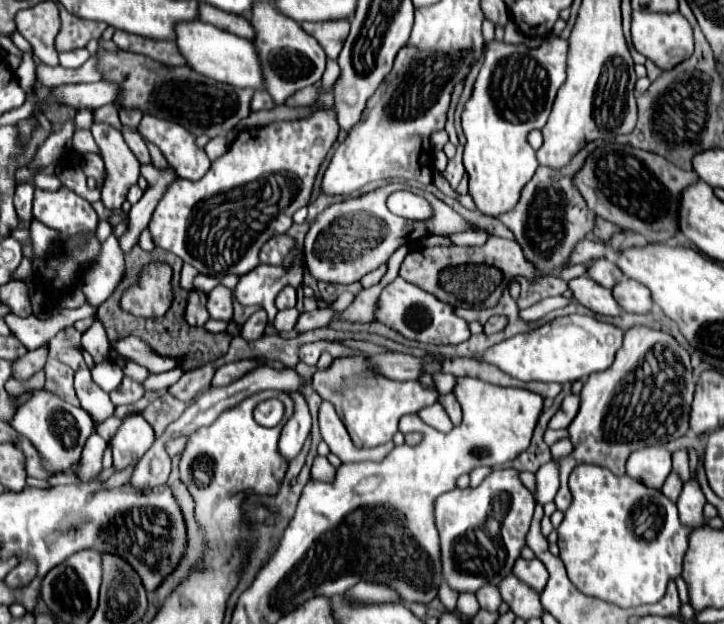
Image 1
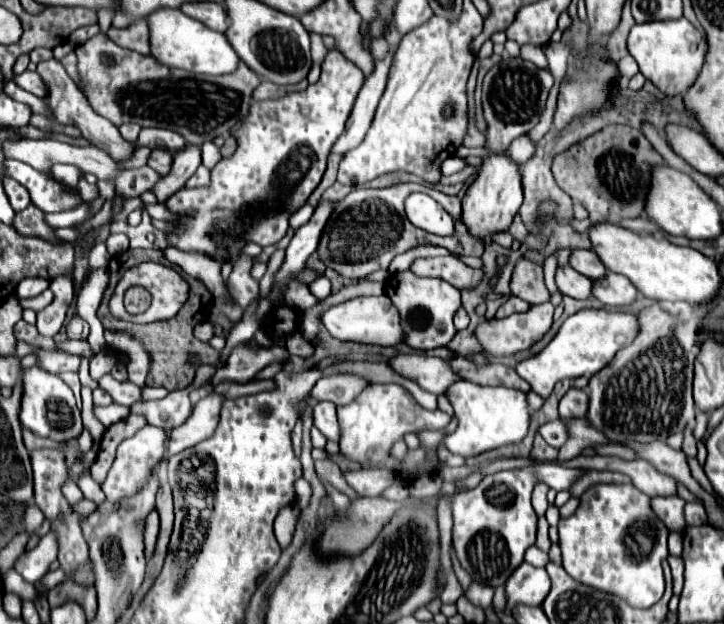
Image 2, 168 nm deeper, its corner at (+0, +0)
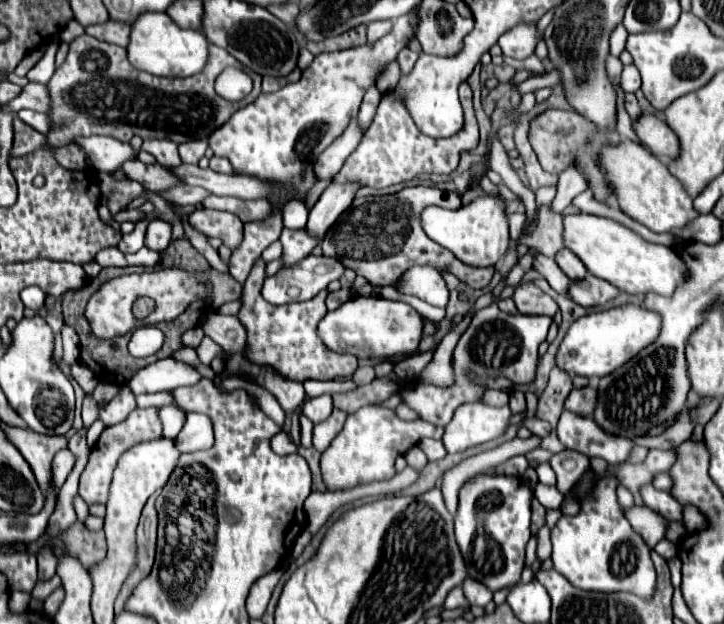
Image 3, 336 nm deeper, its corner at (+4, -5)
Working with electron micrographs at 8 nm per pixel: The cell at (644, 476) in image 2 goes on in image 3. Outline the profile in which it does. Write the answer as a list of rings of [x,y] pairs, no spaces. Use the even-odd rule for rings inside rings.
[[[647,484],[647,486],[641,488],[641,496],[645,500],[645,506],[649,506],[651,510],[655,510],[663,518],[677,520],[677,522],[683,518],[681,504],[669,492],[659,492],[651,484]]]

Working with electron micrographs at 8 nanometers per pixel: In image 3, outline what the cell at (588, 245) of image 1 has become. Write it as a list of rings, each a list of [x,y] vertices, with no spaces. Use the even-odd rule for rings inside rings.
[[[525,282],[525,284],[517,286],[513,300],[521,314],[537,314],[537,316],[553,318],[559,310],[557,302],[551,296],[547,296],[543,290],[539,290],[533,282]]]

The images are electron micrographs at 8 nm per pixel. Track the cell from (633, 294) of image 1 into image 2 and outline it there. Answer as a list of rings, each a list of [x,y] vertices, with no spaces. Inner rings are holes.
[[[611,273],[611,275],[605,275],[605,279],[593,281],[593,297],[605,305],[621,307],[621,305],[635,303],[639,297],[639,291],[625,275]]]

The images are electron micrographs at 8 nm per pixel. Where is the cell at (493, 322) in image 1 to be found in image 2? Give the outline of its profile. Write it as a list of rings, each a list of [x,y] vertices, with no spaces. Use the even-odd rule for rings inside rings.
[[[509,297],[509,299],[497,309],[495,319],[503,319],[503,317],[507,317],[507,315],[513,315],[513,313],[519,313],[519,311],[527,311],[529,307],[531,307],[531,305],[525,303],[523,299],[519,299],[519,297]]]

